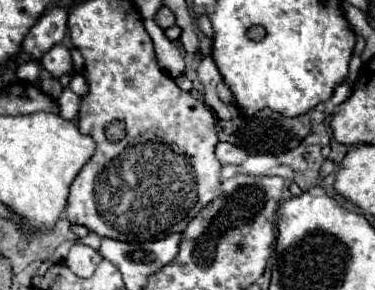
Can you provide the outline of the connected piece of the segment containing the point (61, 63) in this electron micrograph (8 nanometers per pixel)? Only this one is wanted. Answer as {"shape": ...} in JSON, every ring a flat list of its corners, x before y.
{"shape":[[61,44,53,46,47,54,43,54,43,58,39,62,41,62,41,68,45,68,55,78,61,78,63,74,67,74,71,70,71,54]]}

